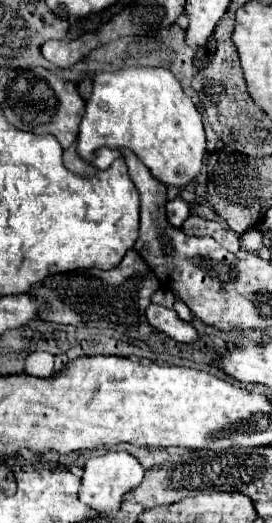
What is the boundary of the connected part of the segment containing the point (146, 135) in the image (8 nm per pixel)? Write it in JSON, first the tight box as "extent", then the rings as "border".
{"extent":[78,64,206,186],"border":[[[100,64],[80,122],[78,156],[90,162],[94,158],[94,150],[102,146],[126,146],[150,168],[150,172],[154,172],[154,178],[168,186],[186,186],[202,168],[206,150],[202,116],[170,70],[112,70],[108,64]]]}

